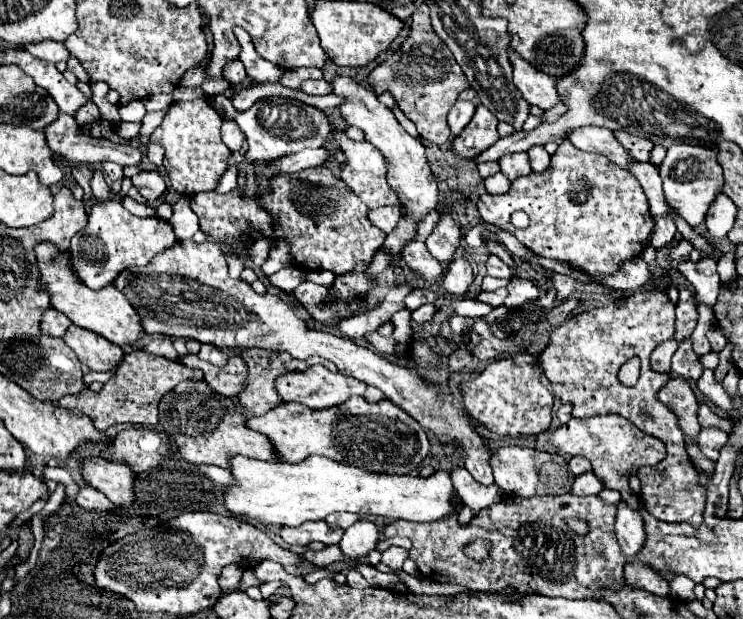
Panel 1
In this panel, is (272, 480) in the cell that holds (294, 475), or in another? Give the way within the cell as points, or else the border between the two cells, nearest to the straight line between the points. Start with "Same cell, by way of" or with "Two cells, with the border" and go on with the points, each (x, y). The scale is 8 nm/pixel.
Same cell, by way of (285, 484)

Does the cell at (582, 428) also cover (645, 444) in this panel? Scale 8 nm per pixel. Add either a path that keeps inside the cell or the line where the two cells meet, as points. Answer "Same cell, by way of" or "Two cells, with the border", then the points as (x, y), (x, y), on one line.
Same cell, by way of (590, 422)

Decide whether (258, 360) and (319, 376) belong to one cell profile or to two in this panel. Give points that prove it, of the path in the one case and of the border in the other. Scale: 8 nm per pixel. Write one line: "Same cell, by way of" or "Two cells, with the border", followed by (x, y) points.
Two cells, with the border (281, 402), (278, 393), (276, 393), (274, 383), (282, 373), (300, 371), (302, 368), (305, 369), (316, 364), (323, 365), (331, 373), (338, 372)

